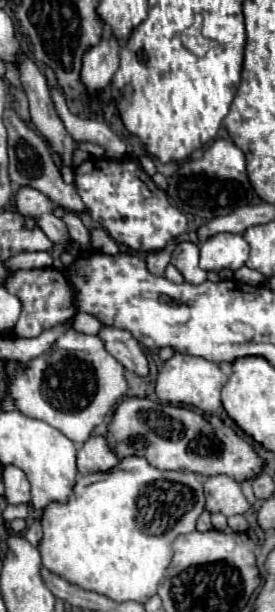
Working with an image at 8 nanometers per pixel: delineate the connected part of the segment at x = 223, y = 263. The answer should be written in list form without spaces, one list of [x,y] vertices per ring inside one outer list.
[[[216,234],[200,244],[202,270],[220,272],[224,268],[238,270],[246,264],[250,246],[240,234]]]

